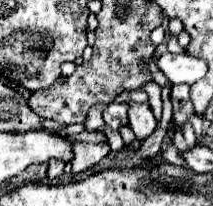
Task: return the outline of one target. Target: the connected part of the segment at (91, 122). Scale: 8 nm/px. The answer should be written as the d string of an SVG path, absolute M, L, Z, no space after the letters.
M99 103L97 107L91 107L89 109L87 119L85 119L85 129L87 131L101 131L105 127L105 121L103 121L105 107L107 107L107 103Z

